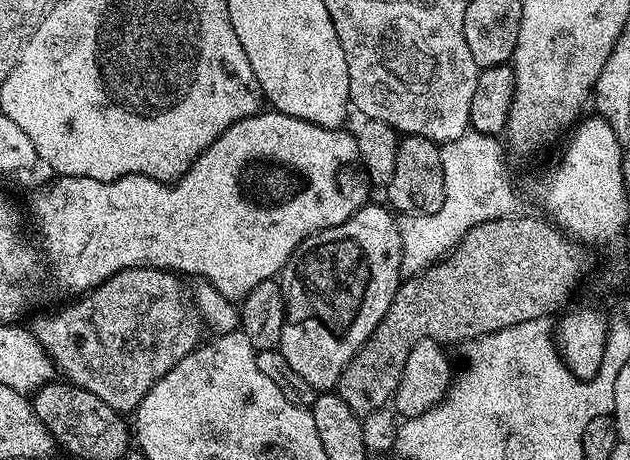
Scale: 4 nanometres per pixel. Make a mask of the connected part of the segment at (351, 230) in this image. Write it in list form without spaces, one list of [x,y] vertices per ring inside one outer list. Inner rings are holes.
[[[367,203],[361,209],[357,209],[344,223],[340,223],[336,227],[328,227],[319,233],[313,233],[311,237],[305,237],[300,243],[300,247],[296,247],[296,251],[288,259],[288,263],[283,267],[280,274],[280,284],[286,296],[286,318],[284,319],[284,331],[280,335],[278,349],[284,355],[284,359],[288,359],[288,364],[292,366],[292,371],[298,372],[316,391],[330,391],[337,386],[338,380],[342,378],[342,373],[348,367],[348,363],[360,351],[360,347],[366,340],[370,338],[372,331],[376,331],[376,327],[384,319],[388,307],[392,307],[392,299],[404,280],[398,217],[385,204],[382,205]]]

